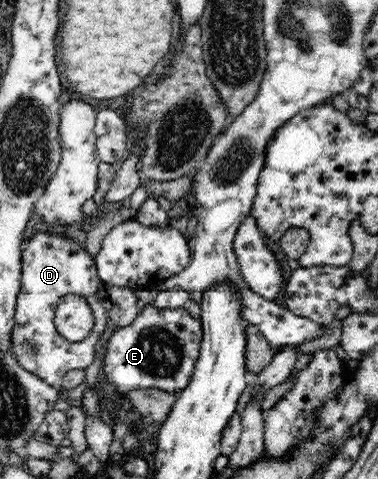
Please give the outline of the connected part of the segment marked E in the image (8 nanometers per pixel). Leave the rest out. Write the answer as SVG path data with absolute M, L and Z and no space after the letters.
M144 304L133 324L112 330L107 337L102 367L105 380L113 390L122 393L143 388L160 388L165 392L178 394L183 388L187 388L193 376L201 340L203 327L200 318L193 318L186 306L161 309Z

